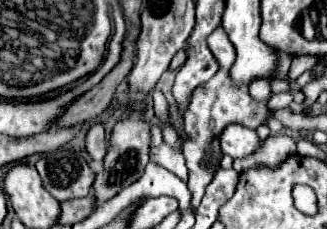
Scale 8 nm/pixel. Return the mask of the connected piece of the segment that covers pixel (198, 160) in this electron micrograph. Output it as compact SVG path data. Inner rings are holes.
M219 26L215 32L209 34L207 38L207 46L211 50L211 54L215 56L215 60L219 62L219 72L213 76L213 80L209 80L207 84L199 86L199 90L195 90L195 94L191 96L191 106L187 108L187 114L185 114L185 122L183 122L183 128L185 128L185 134L187 134L187 142L183 144L183 154L187 158L187 168L189 168L189 180L187 180L187 186L193 194L193 208L199 206L203 194L205 194L205 188L207 184L213 180L213 170L207 168L203 164L205 160L205 148L215 140L219 138L219 134L229 126L229 124L241 124L245 128L257 128L265 116L267 116L267 106L265 102L259 102L259 108L251 108L253 102L249 98L249 92L247 88L237 88L233 86L231 78L229 78L229 68L235 60L235 50L225 34L225 30Z

